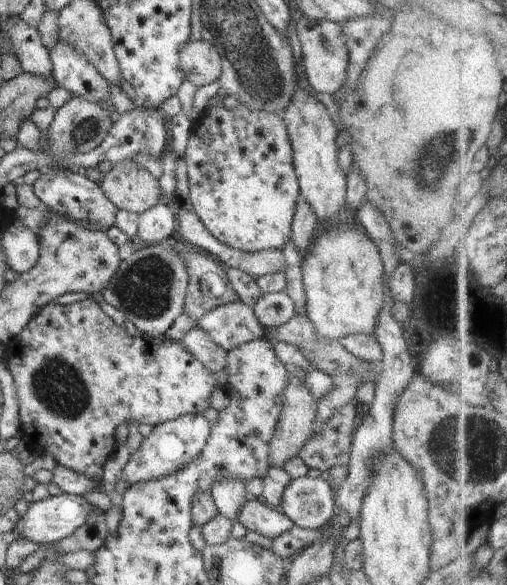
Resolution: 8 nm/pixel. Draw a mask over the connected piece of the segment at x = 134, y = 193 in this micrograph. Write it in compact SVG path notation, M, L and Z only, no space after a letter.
M131 160L115 162L99 186L119 210L137 215L164 202L159 180L141 164Z

